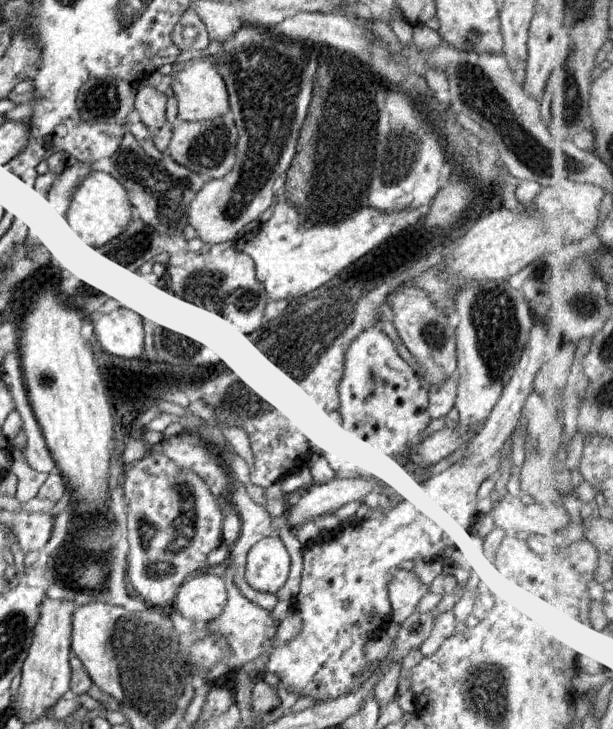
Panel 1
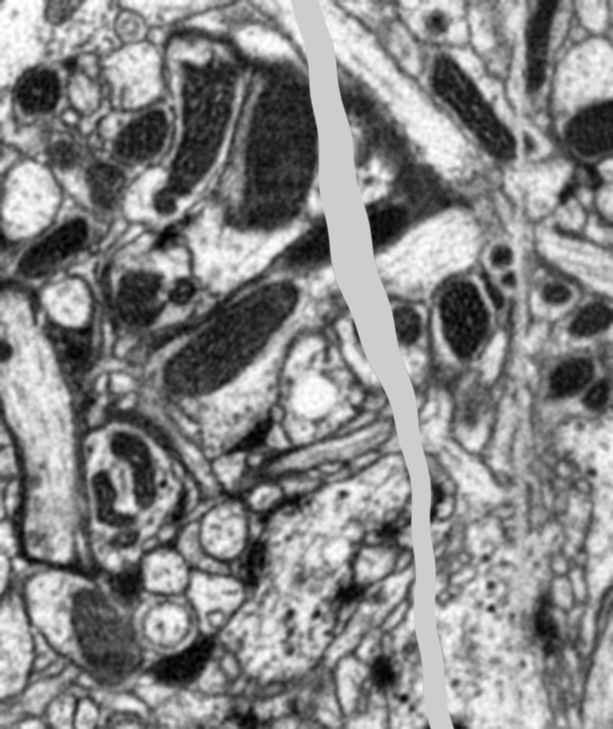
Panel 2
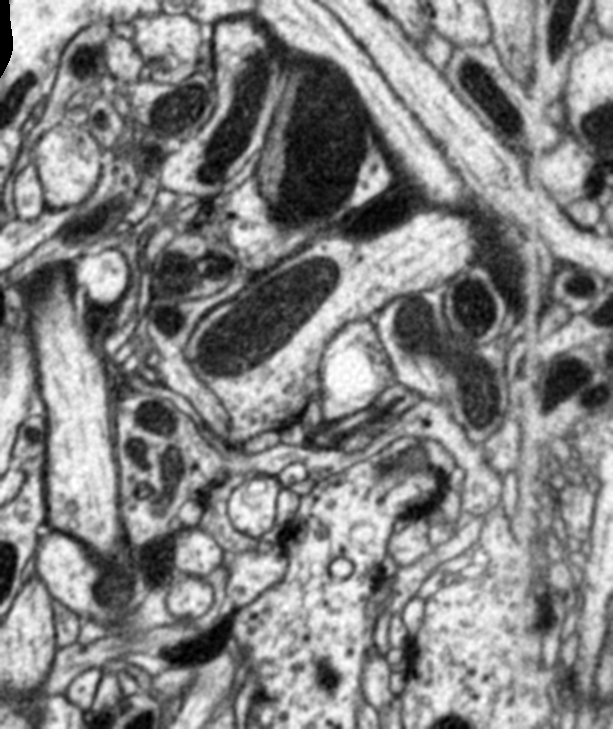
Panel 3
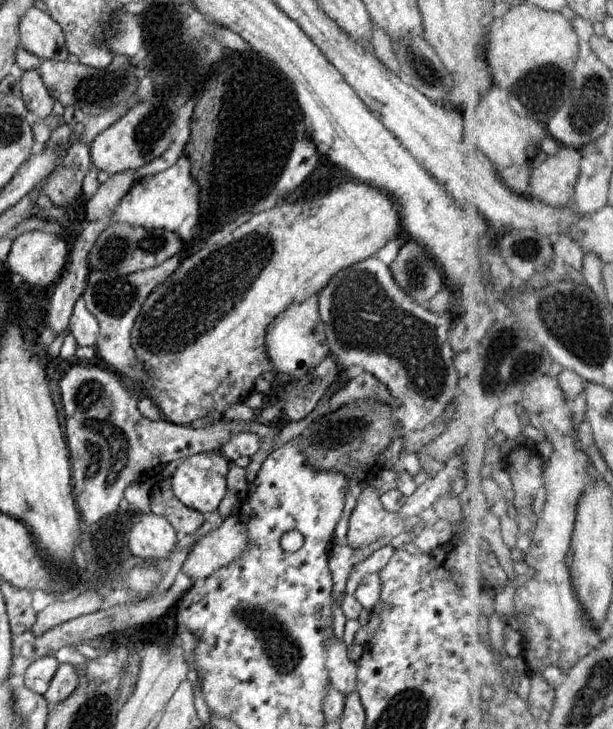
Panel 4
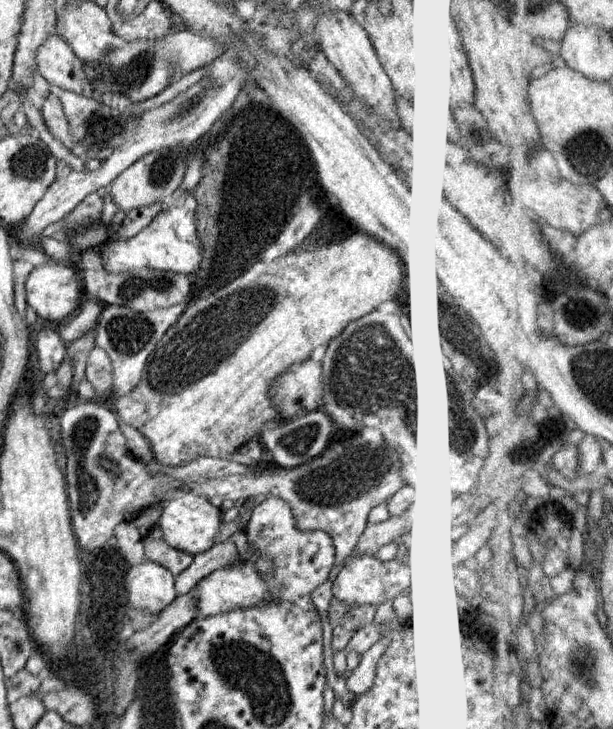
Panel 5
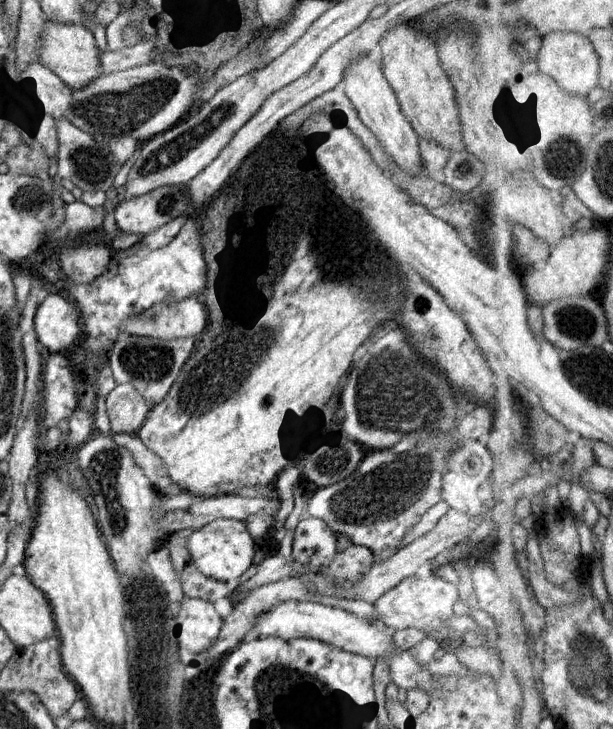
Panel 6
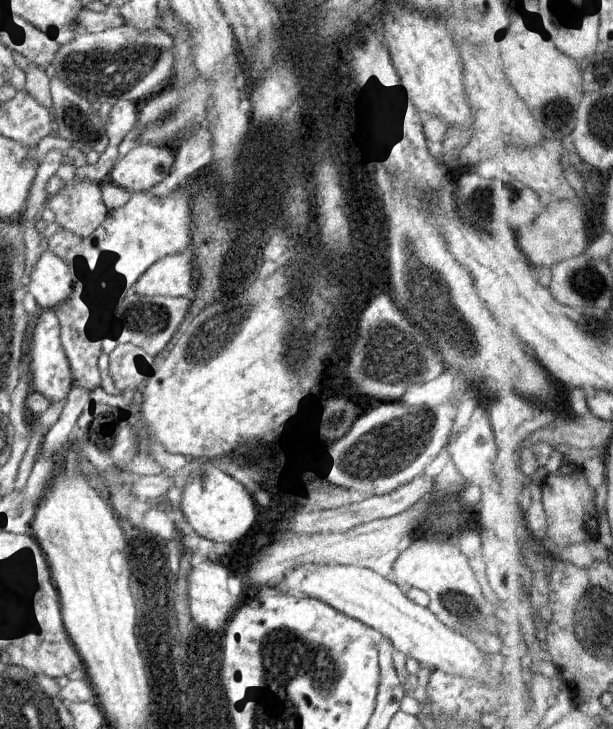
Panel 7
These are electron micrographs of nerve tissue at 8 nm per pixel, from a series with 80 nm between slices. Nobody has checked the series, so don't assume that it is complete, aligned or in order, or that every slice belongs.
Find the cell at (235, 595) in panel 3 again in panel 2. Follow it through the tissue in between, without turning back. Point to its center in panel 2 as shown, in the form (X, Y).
(216, 598)

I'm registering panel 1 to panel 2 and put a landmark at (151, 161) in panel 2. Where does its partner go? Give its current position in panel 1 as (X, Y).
(214, 171)

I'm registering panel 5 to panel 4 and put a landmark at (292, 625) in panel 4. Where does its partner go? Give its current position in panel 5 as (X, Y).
(279, 671)

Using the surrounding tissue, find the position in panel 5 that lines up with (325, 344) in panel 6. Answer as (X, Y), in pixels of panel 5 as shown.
(303, 325)

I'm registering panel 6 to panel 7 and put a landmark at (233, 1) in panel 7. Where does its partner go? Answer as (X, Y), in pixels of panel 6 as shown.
(235, 44)

